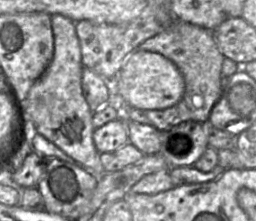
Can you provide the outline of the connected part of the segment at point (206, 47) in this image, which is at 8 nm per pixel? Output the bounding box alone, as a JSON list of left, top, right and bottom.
[135,21,225,131]

